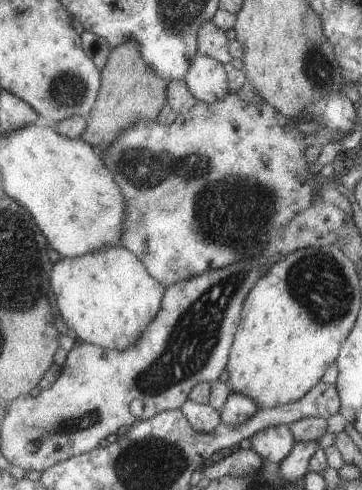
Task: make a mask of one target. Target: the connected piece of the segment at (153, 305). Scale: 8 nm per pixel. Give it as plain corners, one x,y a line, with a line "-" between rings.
123,246
107,247
84,254
80,257
66,258
52,267
52,291
56,295
56,306
71,334
104,349
124,351
133,346
156,317
162,307
165,287
156,281
144,264

